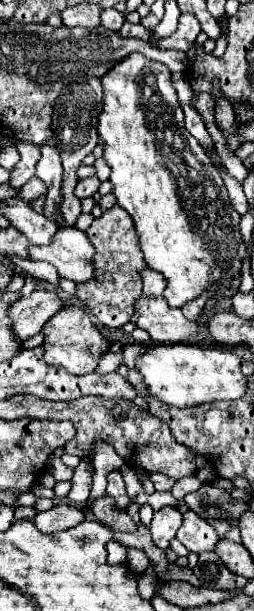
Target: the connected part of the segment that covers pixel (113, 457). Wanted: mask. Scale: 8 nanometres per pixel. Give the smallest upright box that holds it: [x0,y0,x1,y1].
[81,442,125,512]

